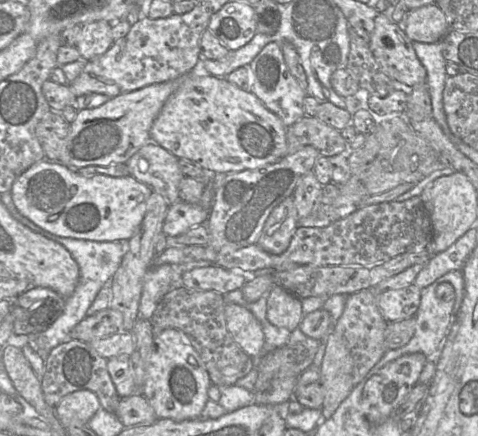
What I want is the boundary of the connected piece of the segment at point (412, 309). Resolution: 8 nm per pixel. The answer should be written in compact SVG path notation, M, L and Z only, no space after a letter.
M410 284L400 289L387 289L376 295L378 307L387 322L412 318L420 305L421 288Z

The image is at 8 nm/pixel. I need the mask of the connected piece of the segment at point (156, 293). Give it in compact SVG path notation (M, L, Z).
M177 265L151 267L147 272L139 303L139 319L150 320L158 303L171 289L182 286L183 269Z

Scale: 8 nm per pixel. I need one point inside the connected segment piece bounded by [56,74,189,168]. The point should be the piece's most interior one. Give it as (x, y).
(112, 133)

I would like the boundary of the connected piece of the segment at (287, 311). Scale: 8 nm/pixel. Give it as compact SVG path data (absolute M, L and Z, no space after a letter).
M273 285L267 299L266 317L276 327L292 331L303 318L302 301L279 285Z

